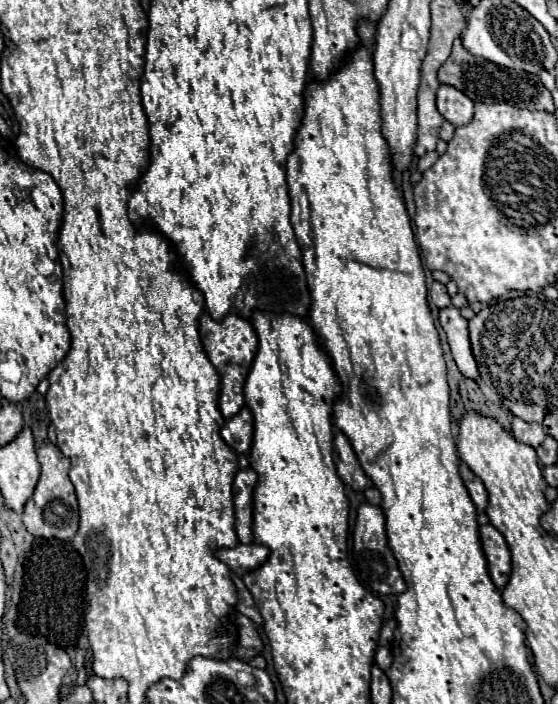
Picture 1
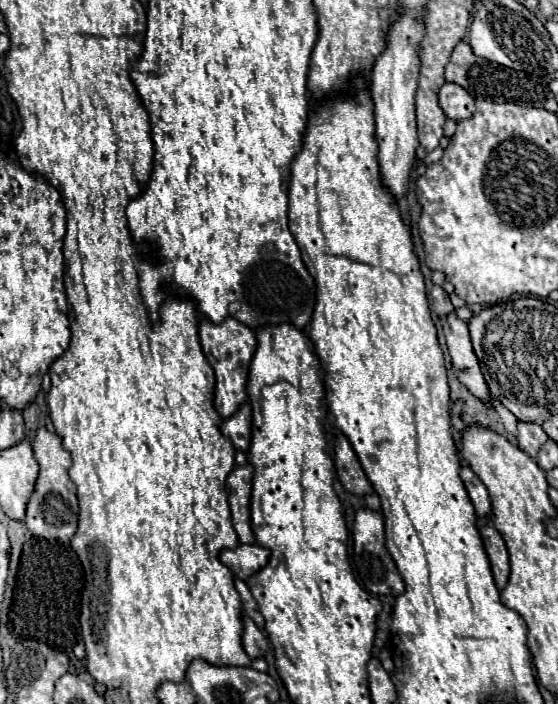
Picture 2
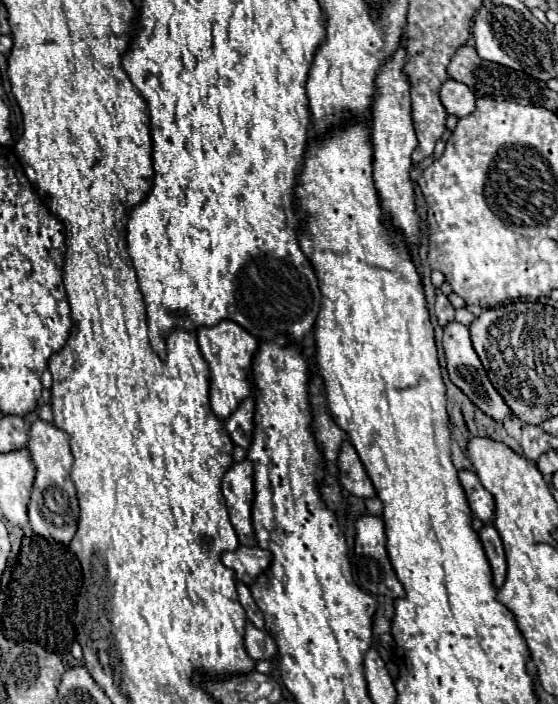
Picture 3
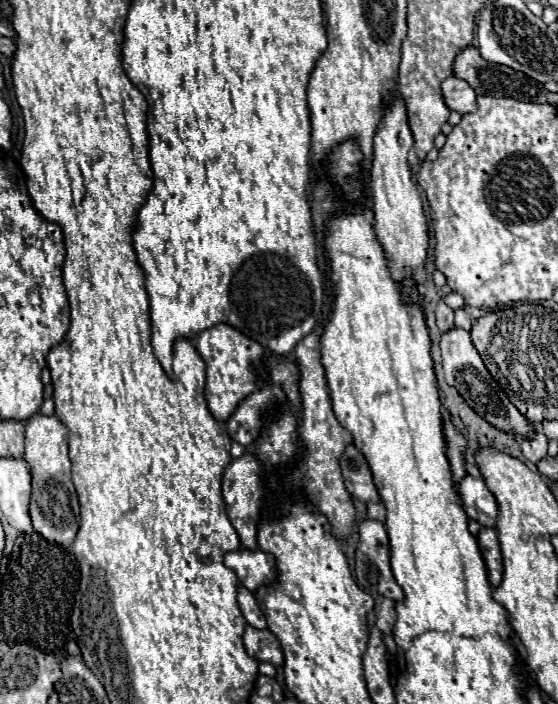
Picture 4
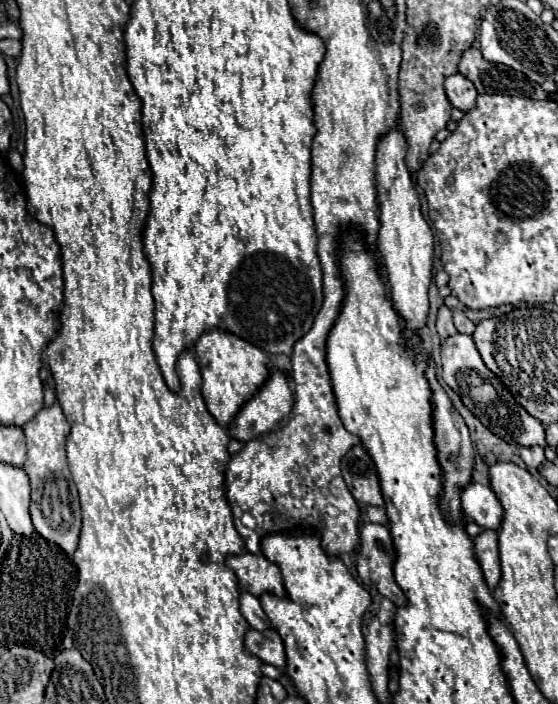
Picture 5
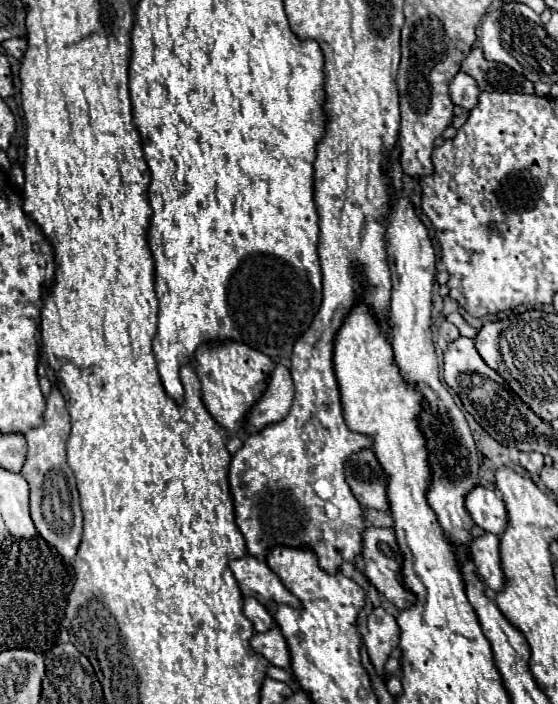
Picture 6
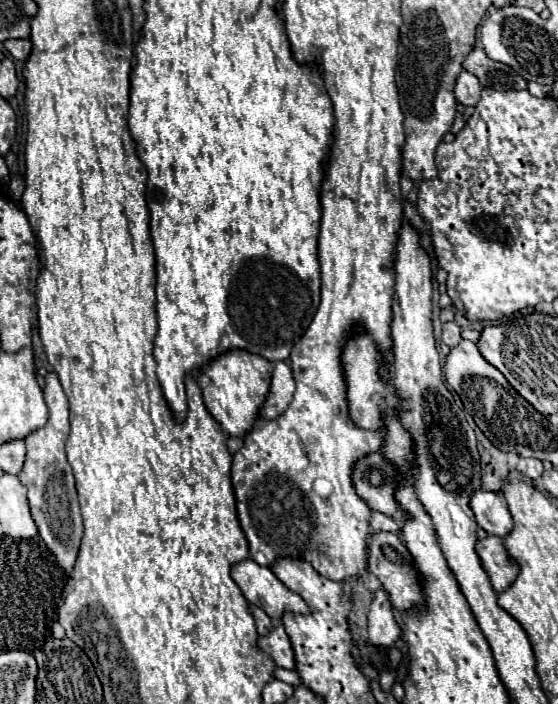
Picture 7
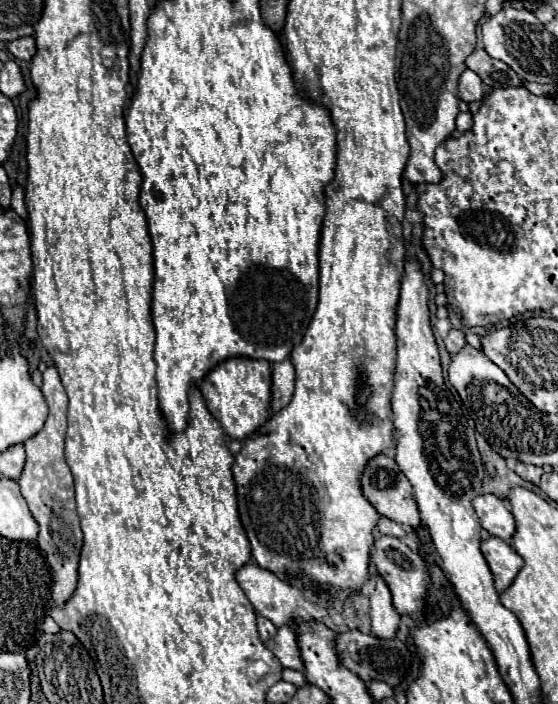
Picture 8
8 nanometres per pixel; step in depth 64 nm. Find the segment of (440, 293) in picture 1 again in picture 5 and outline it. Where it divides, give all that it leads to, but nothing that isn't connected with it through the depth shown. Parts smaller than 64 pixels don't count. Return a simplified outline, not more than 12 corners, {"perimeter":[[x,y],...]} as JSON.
{"perimeter":[[440,306],[438,328],[440,338],[456,334],[452,310]]}

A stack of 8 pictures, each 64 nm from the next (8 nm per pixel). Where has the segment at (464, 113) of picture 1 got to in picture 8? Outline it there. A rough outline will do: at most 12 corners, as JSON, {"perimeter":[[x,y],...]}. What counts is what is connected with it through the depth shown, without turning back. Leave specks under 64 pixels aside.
{"perimeter":[[466,68],[458,82],[458,98],[480,102],[482,80]]}

